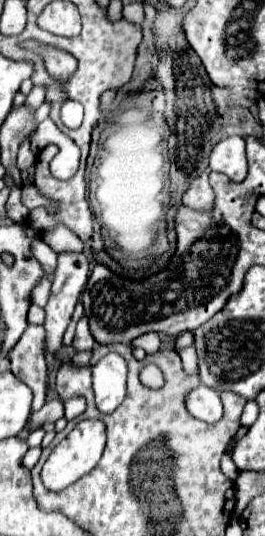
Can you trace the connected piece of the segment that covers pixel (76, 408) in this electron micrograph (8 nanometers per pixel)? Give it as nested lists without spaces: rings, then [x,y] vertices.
[[[71,399],[65,403],[65,419],[71,421],[85,411],[85,399]]]

